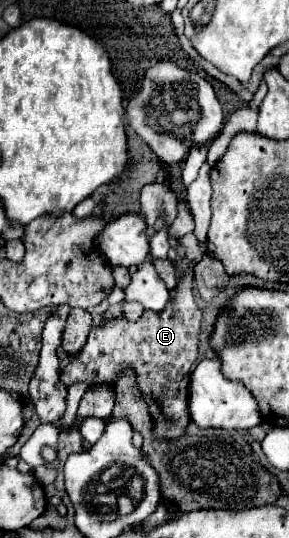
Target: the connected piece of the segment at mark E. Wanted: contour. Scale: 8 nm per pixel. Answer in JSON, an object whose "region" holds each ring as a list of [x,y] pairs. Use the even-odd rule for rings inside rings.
{"region":[[[189,269],[177,283],[173,297],[165,311],[153,313],[145,311],[135,323],[125,317],[111,319],[105,327],[93,325],[85,347],[79,357],[69,361],[61,373],[61,381],[69,387],[77,381],[93,385],[113,385],[119,377],[121,363],[129,363],[137,371],[137,387],[149,405],[149,413],[155,425],[157,437],[175,439],[187,431],[187,393],[189,393],[189,373],[197,361],[197,345],[201,333],[201,311],[193,299],[191,291],[193,269]]]}

